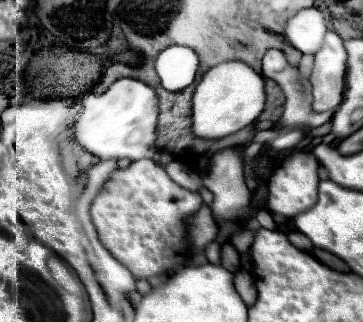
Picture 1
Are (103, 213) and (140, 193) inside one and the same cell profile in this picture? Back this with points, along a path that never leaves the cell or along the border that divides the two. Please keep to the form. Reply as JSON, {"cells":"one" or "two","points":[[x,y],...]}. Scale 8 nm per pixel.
{"cells":"one","points":[[118,211]]}

